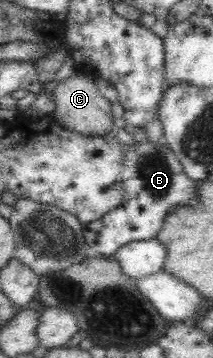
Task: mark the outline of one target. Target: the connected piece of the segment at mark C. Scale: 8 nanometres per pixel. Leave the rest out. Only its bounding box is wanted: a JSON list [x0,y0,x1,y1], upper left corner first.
[51,71,114,135]

